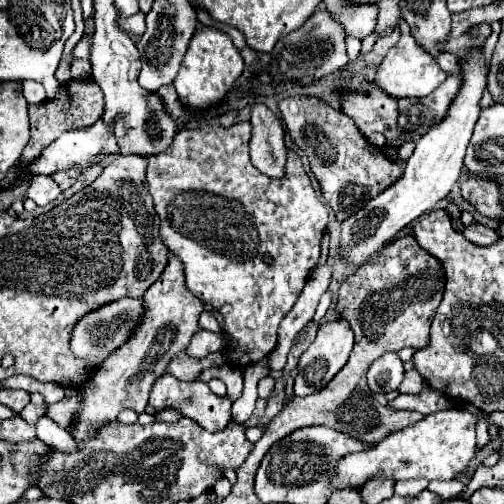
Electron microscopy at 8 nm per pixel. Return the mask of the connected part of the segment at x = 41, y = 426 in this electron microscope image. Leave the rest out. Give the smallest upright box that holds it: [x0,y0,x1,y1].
[36,416,76,452]

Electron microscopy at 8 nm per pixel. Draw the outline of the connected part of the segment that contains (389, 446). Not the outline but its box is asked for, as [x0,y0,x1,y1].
[332,408,478,490]

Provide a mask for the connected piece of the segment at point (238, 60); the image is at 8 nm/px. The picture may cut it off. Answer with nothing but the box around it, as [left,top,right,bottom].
[174,26,242,108]

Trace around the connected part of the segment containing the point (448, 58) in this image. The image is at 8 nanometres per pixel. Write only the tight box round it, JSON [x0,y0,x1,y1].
[436,52,458,74]

